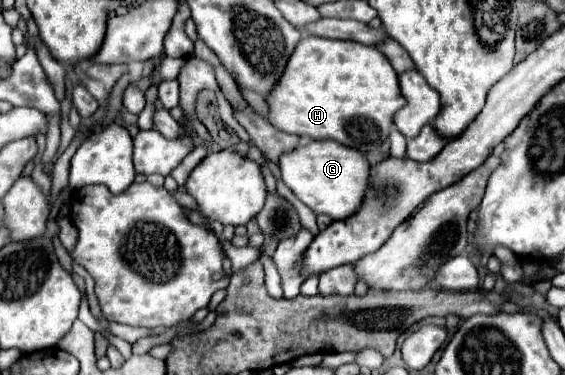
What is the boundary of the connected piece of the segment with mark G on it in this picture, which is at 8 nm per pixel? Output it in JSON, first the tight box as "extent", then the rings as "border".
{"extent":[278,139,370,219],"border":[[[332,139],[308,141],[298,145],[294,151],[280,155],[278,167],[282,173],[282,181],[304,205],[308,205],[316,215],[324,213],[332,219],[346,219],[348,215],[352,215],[356,207],[360,207],[368,189],[370,163],[366,155],[358,153],[352,147],[334,143]]]}

